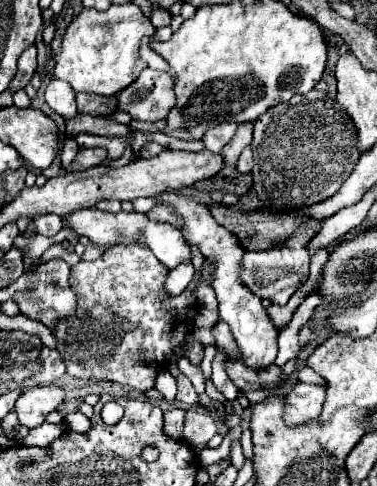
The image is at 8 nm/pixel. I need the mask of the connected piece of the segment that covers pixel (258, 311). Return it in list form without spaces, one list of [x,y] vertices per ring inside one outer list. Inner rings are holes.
[[[163,191],[157,197],[157,205],[173,205],[183,217],[185,217],[185,229],[183,229],[183,237],[187,239],[187,243],[195,243],[199,245],[201,253],[211,259],[217,269],[213,273],[213,283],[211,287],[217,293],[219,299],[219,315],[223,321],[229,323],[231,333],[239,345],[241,351],[241,363],[247,363],[249,367],[269,367],[273,365],[275,357],[277,357],[277,333],[275,327],[267,315],[267,311],[261,305],[261,299],[251,293],[247,287],[241,285],[241,259],[243,259],[243,249],[237,243],[237,237],[227,231],[225,227],[221,227],[211,213],[207,211],[205,205],[195,203],[193,199],[177,193],[177,191]]]

